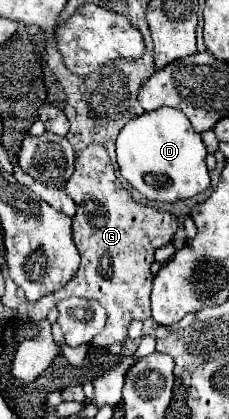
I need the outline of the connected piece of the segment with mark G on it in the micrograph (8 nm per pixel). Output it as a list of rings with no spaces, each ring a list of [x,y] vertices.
[[[92,144],[76,158],[76,170],[70,176],[64,192],[76,202],[76,216],[72,218],[74,242],[80,250],[82,262],[72,280],[62,288],[46,294],[36,302],[24,300],[18,306],[18,318],[38,324],[52,306],[64,298],[86,298],[98,302],[106,310],[104,330],[92,338],[92,346],[106,348],[114,342],[126,340],[126,328],[132,320],[150,318],[150,290],[154,252],[172,242],[176,232],[176,218],[170,212],[144,206],[134,200],[130,190],[118,180],[106,148]]]

